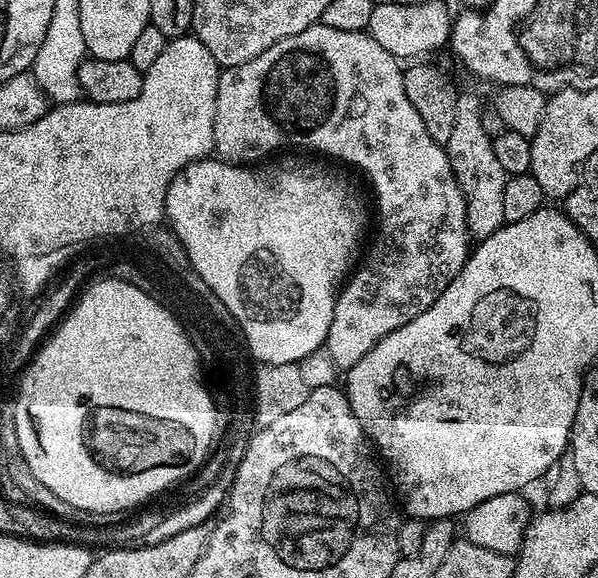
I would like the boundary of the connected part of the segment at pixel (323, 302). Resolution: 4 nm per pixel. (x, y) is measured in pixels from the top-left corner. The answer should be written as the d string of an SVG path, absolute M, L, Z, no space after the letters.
M208 158L206 160L195 160L191 164L186 164L184 168L173 178L172 186L170 187L170 212L171 218L175 221L176 228L179 230L179 235L183 238L184 244L187 244L187 249L190 253L190 259L192 263L192 268L201 276L205 284L209 286L209 290L213 292L225 304L228 308L228 312L233 314L233 318L236 319L240 326L241 332L244 334L244 338L247 341L247 351L256 360L259 359L258 363L260 365L264 364L299 364L303 362L306 356L311 356L315 351L322 349L327 342L327 335L329 334L329 322L333 322L333 306L335 305L335 300L339 296L339 293L349 276L349 269L356 263L355 255L360 252L364 247L363 244L363 231L367 228L367 204L365 201L359 197L359 192L342 176L339 172L334 172L330 168L332 165L327 162L320 162L318 159L307 160L304 164L267 164L264 168L247 168L251 166L244 166L243 164L232 164L226 160L221 160L218 158Z

